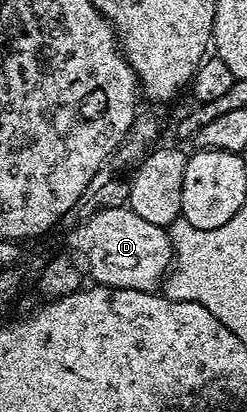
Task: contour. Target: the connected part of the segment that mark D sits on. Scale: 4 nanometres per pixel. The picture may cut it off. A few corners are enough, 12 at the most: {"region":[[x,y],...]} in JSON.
{"region":[[97,208],[66,233],[95,284],[155,293],[173,260],[163,225]]}

